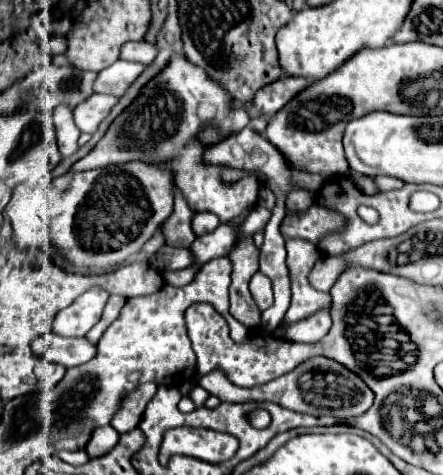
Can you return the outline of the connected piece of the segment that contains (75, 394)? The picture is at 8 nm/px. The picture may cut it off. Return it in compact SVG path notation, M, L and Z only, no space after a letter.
M217 257L203 263L195 279L185 287L165 285L153 295L127 299L119 317L107 327L97 343L97 355L85 365L69 367L61 383L57 383L53 391L49 391L55 429L55 433L51 433L55 449L49 453L57 453L61 449L83 449L89 441L91 431L95 427L109 425L113 415L119 411L125 395L135 391L139 385L153 381L163 387L179 387L183 381L195 379L197 357L191 349L183 321L183 313L191 303L209 301L229 323L235 343L249 339L251 331L229 313L227 289L231 283L231 269L233 265L227 257Z

